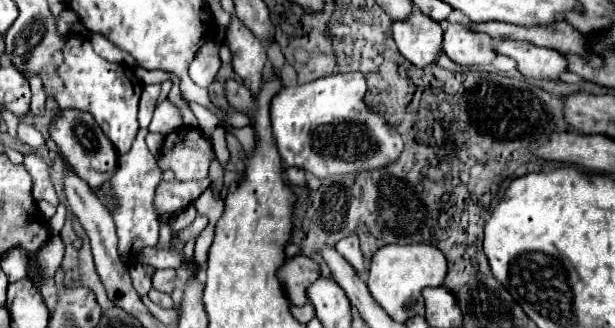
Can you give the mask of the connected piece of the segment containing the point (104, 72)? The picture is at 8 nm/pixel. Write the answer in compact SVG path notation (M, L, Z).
M70 33L64 37L64 63L58 67L58 77L64 87L56 91L54 99L60 109L80 109L92 113L104 135L114 143L116 151L122 155L130 149L136 133L138 133L138 99L144 83L132 73L130 67L122 63L110 63L92 51L92 43L88 37Z

